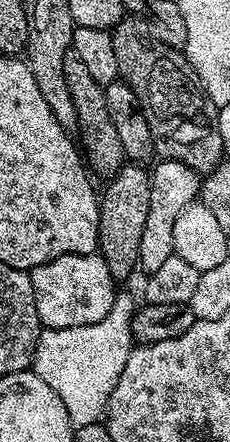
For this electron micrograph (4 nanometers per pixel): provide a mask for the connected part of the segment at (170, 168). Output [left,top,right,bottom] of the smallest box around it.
[137,159,202,272]

